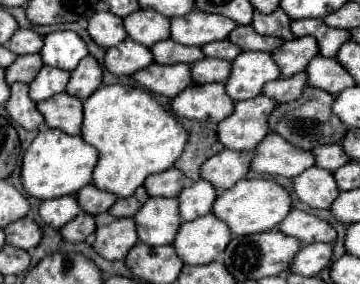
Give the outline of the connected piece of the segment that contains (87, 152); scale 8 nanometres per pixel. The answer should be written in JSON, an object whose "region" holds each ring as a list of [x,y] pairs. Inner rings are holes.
{"region":[[[46,128],[34,138],[22,160],[22,184],[28,194],[40,194],[40,200],[76,194],[82,186],[92,182],[94,166],[98,164],[98,150],[82,140],[82,136],[70,136],[62,130]]]}

